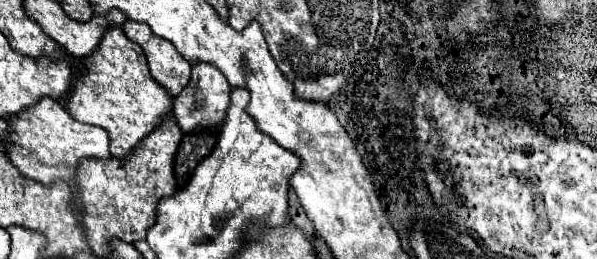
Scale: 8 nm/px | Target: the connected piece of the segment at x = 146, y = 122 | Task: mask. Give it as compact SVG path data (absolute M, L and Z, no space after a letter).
M120 26L108 28L96 52L86 58L86 76L76 80L74 90L66 98L66 108L72 118L104 128L110 134L110 152L114 158L130 156L136 146L162 124L164 118L174 116L174 98L166 88L152 80L144 50L128 40Z

